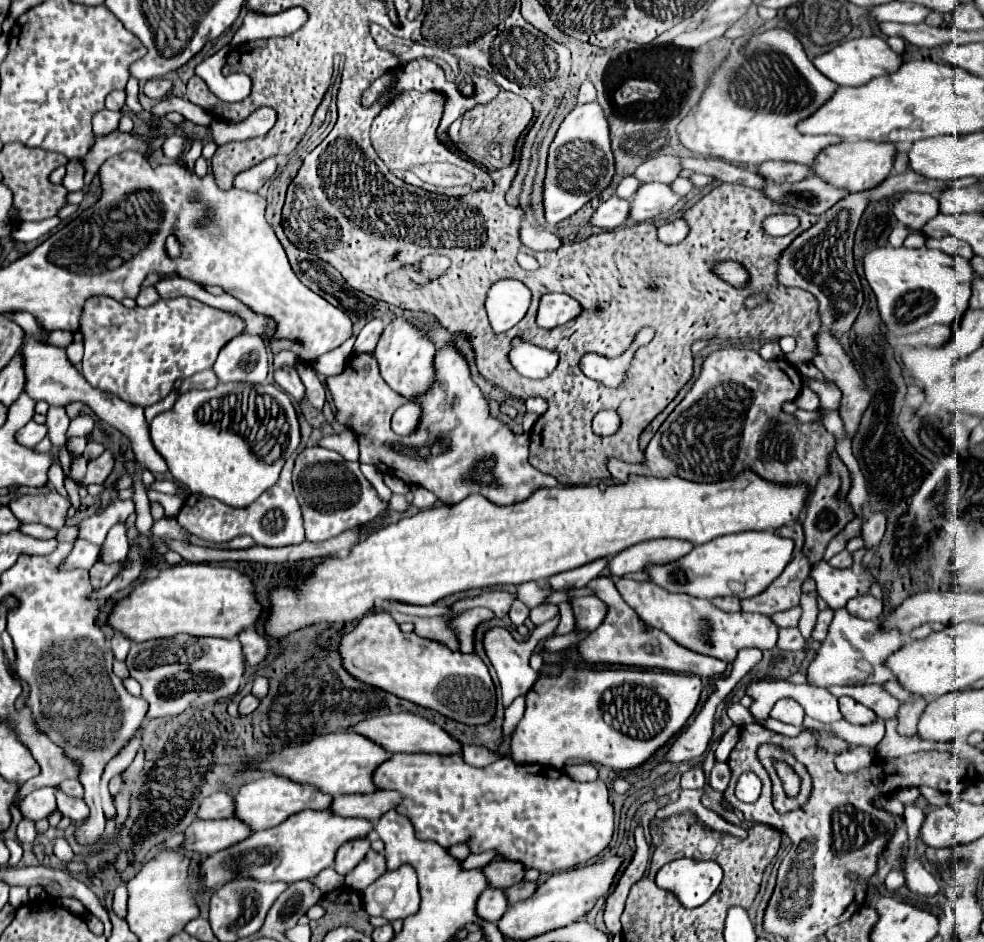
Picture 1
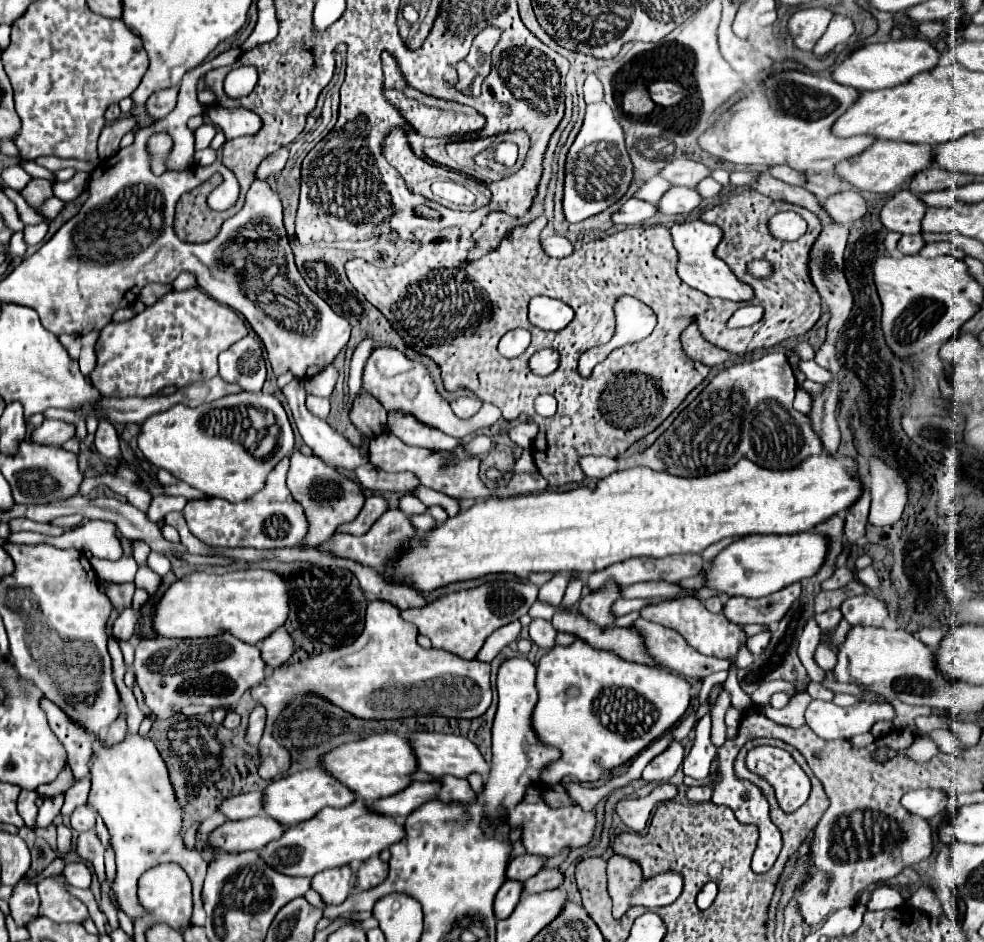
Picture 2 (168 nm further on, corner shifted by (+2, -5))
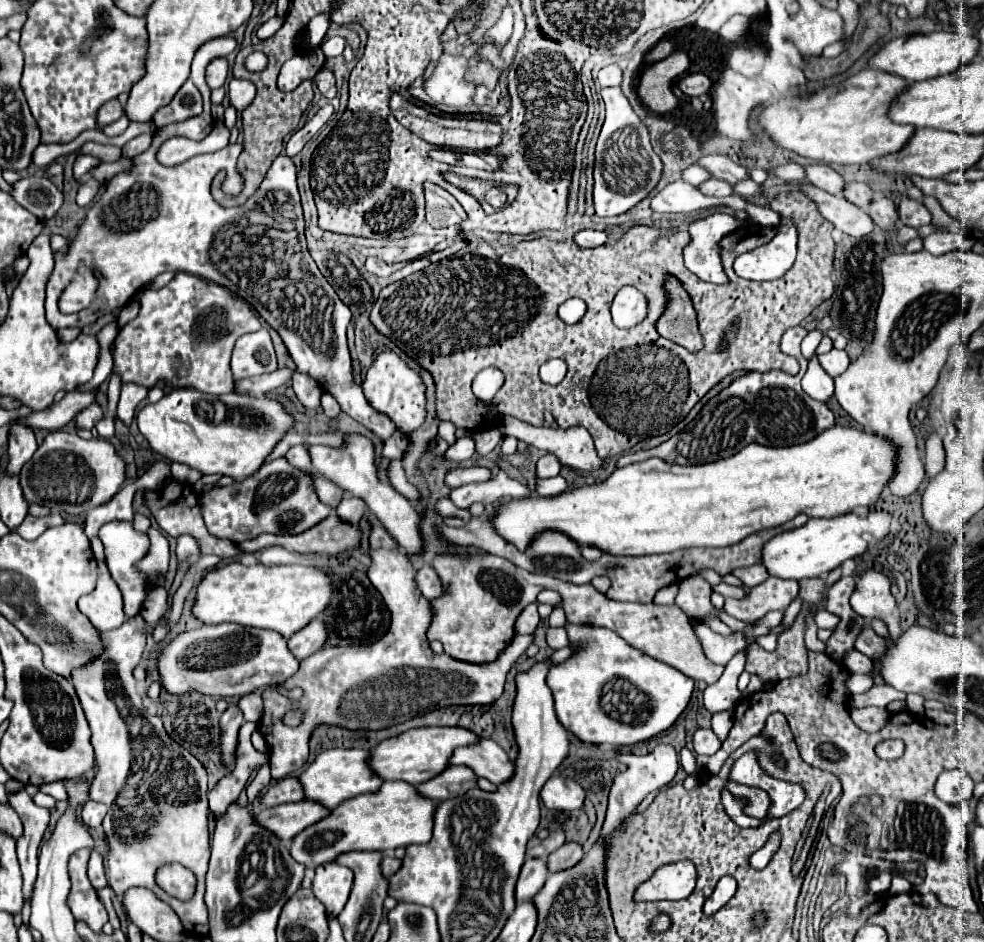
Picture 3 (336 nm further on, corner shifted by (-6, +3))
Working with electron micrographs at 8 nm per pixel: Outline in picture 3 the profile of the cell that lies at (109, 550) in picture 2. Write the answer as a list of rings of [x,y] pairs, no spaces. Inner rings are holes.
[[[110,521],[110,523],[102,525],[100,531],[98,531],[98,537],[104,543],[104,553],[106,553],[106,563],[108,563],[110,575],[118,583],[118,587],[122,591],[124,613],[126,613],[126,617],[136,617],[140,613],[140,609],[142,609],[146,593],[152,589],[152,583],[144,573],[140,575],[134,569],[134,563],[140,557],[146,555],[148,547],[150,547],[150,541],[146,539],[146,535],[138,535],[138,531],[134,531],[134,527],[130,523],[124,523],[124,521]]]

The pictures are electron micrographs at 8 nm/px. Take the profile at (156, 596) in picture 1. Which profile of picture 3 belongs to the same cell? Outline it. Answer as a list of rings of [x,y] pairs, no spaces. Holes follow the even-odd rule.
[[[238,561],[220,565],[208,571],[198,583],[192,615],[204,625],[218,625],[224,621],[270,629],[282,637],[290,637],[310,619],[320,615],[330,603],[332,583],[328,575],[308,565],[242,565]]]

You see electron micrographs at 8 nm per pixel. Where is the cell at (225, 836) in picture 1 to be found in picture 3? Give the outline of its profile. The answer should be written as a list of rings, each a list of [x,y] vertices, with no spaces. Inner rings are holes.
[[[298,801],[298,803],[286,803],[286,805],[262,809],[254,813],[254,821],[260,827],[270,829],[278,839],[290,841],[302,829],[326,817],[326,813],[330,811],[326,811],[322,805],[314,801]]]

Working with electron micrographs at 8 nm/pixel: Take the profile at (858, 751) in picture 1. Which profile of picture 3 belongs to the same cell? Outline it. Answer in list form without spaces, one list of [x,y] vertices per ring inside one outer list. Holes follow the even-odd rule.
[[[880,707],[854,709],[850,715],[852,715],[852,721],[858,727],[862,727],[864,731],[880,731],[886,725],[888,717],[890,717],[888,709],[880,709]]]

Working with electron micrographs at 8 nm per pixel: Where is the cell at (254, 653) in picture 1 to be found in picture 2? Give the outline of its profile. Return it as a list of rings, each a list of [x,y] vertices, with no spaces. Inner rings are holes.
[[[280,627],[270,637],[266,637],[266,641],[260,643],[260,651],[262,651],[262,659],[266,661],[266,665],[274,669],[286,663],[294,655],[296,645],[294,645],[292,635]]]

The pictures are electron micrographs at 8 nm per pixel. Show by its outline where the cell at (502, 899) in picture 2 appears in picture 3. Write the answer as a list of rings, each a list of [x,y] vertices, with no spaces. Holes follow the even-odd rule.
[[[526,859],[516,883],[516,903],[530,901],[530,897],[534,897],[542,889],[546,877],[548,869],[544,859]]]

